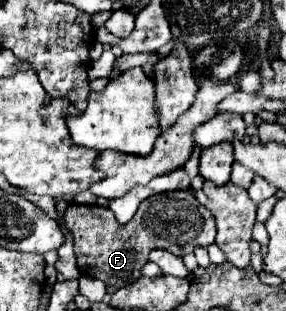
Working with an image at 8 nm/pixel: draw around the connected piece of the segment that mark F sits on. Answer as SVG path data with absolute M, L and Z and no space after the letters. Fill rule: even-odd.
M163 192L141 202L137 216L129 224L117 224L113 212L103 206L79 206L71 204L63 216L57 216L55 200L51 196L33 196L31 202L41 206L43 212L53 216L61 226L65 226L73 236L77 266L81 274L99 278L107 284L107 292L115 292L141 276L149 252L163 248L175 256L185 256L197 246L207 248L215 242L215 220L211 212L197 202L193 192Z

